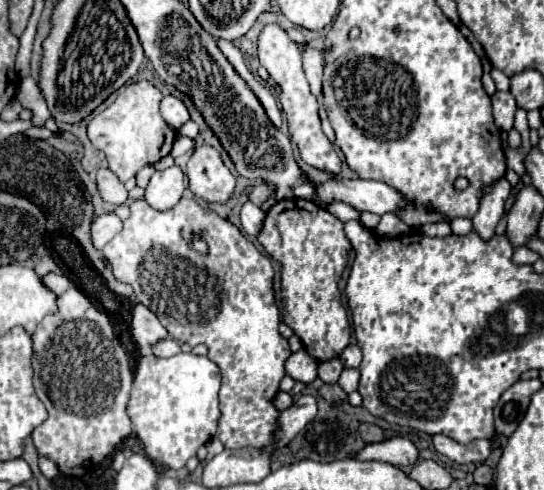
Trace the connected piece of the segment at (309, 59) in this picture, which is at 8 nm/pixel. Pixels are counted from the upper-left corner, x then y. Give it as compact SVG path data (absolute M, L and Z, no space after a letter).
M293 28L286 30L286 32L292 41L296 41L298 47L300 47L302 65L304 65L304 73L308 77L312 95L320 97L322 95L322 67L324 67L324 63L322 63L322 51L310 47L310 43L304 39L304 35L298 29Z

